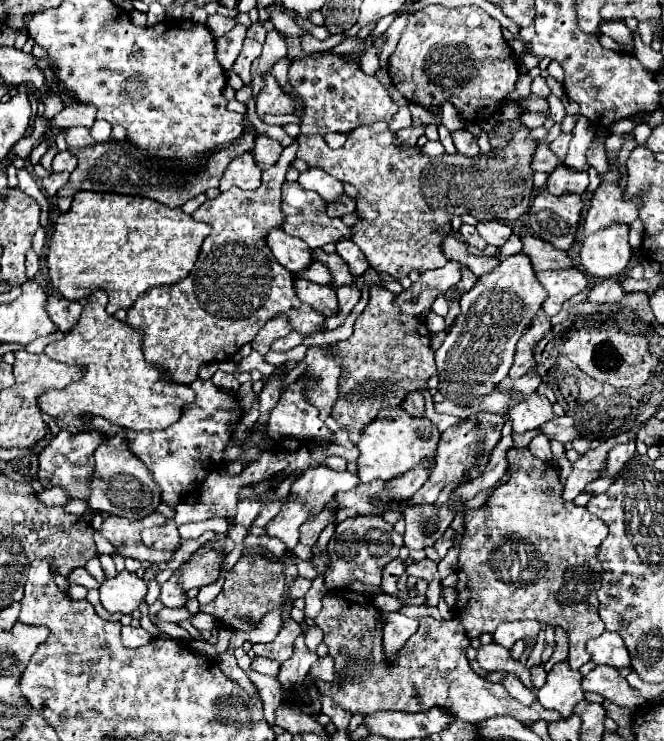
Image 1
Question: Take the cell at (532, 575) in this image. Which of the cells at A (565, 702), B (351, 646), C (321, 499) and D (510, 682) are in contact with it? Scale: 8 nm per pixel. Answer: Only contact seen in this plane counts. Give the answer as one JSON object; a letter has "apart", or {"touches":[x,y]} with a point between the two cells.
{"A":{"touches":[571,666]},"B":{"touches":[463,627]},"C":"apart","D":"apart"}

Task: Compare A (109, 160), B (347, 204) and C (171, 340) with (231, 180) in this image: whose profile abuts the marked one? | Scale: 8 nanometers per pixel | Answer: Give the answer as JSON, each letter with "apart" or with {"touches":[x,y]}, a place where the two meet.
{"A":{"touches":[229,164]},"B":"apart","C":{"touches":[245,189]}}

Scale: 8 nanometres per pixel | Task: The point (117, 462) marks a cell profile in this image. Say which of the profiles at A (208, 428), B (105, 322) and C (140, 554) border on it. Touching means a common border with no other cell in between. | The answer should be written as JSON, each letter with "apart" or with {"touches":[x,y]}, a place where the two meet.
{"A":{"touches":[145,466]},"B":{"touches":[109,422]},"C":{"touches":[132,519]}}

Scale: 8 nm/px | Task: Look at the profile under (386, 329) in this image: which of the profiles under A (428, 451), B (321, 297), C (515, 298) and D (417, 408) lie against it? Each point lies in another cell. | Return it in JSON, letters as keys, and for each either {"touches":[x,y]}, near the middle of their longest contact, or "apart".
{"A":{"touches":[373,420]},"B":"apart","C":{"touches":[435,362]},"D":{"touches":[410,394]}}

